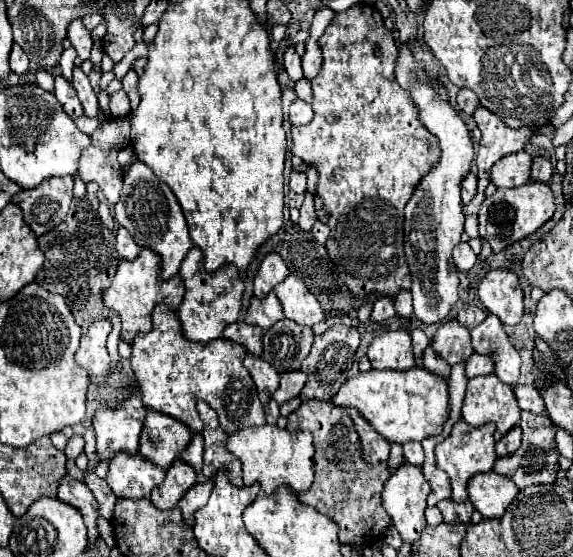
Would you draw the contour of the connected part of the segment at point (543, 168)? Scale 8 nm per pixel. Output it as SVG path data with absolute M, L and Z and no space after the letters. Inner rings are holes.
M544 156L532 158L532 180L534 182L548 182L552 172L554 168L552 168L550 158L544 158Z

